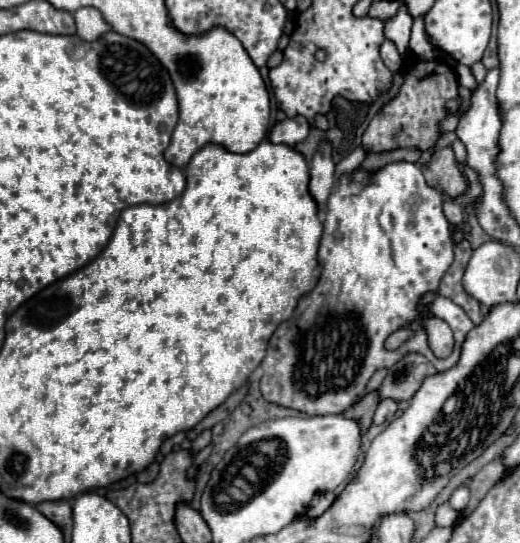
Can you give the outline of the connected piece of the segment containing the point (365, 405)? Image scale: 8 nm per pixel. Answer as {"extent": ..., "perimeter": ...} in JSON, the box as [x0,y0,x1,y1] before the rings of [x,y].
{"extent":[343,392,379,434],"perimeter":[[[371,392],[359,404],[345,410],[343,416],[351,418],[351,420],[357,420],[359,426],[361,426],[361,434],[365,434],[369,430],[369,426],[373,424],[373,414],[375,414],[377,404],[379,404],[379,396],[377,396],[377,392]]]}

